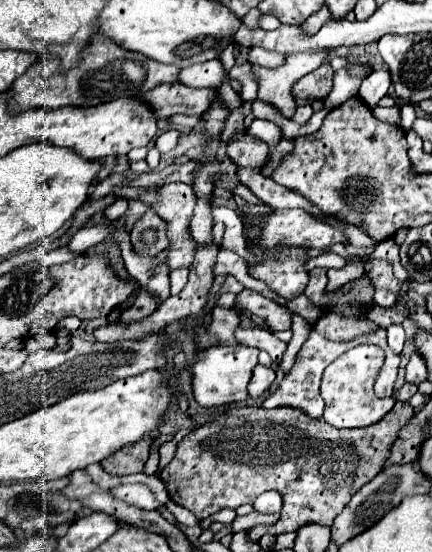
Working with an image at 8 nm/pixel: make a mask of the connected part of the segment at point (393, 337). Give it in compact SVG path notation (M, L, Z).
M394 324L388 328L388 346L394 354L400 354L404 348L404 328L400 324Z

